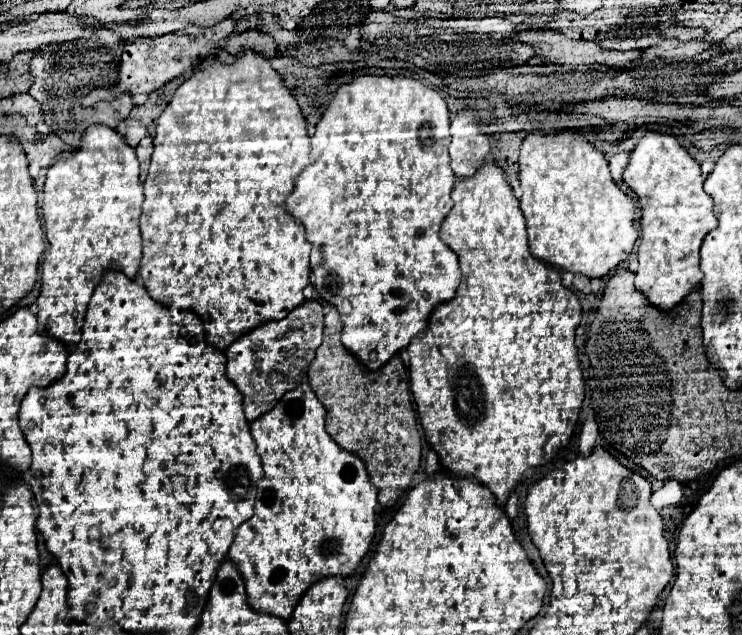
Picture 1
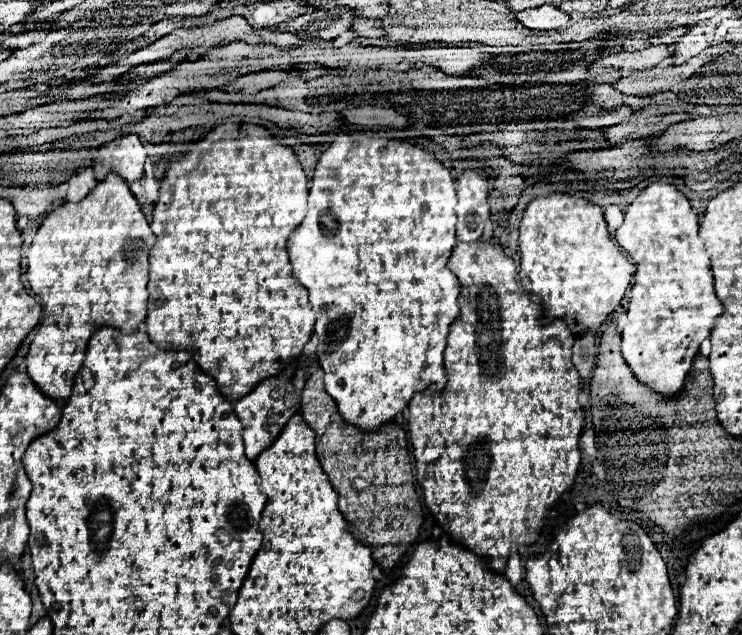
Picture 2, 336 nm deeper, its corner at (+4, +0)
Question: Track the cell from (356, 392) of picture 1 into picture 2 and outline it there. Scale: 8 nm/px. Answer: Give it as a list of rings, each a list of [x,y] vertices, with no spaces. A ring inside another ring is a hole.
[[[322,370],[310,374],[302,392],[302,418],[304,422],[316,432],[316,456],[322,464],[322,470],[330,478],[332,488],[338,492],[338,510],[348,522],[348,530],[352,536],[360,542],[372,548],[374,562],[390,572],[394,566],[400,564],[400,558],[408,552],[408,546],[416,542],[418,530],[422,526],[422,504],[414,488],[414,476],[410,468],[410,456],[408,456],[408,442],[402,426],[398,424],[386,424],[384,428],[376,432],[362,432],[360,428],[354,428],[352,424],[346,424],[340,414],[336,402],[326,394],[324,390],[324,376]],[[354,480],[364,480],[366,486],[362,490],[354,488]]]

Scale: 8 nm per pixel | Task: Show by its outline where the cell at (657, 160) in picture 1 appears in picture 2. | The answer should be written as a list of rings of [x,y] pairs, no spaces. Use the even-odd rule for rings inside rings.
[[[654,182],[628,206],[614,238],[636,266],[622,330],[622,356],[638,382],[664,398],[674,398],[684,388],[702,340],[724,312],[714,292],[710,256],[698,236],[698,214],[676,186]]]

